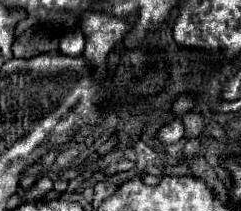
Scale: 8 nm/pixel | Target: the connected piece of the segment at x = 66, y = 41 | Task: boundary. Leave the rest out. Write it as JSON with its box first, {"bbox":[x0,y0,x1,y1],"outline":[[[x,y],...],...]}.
{"bbox":[60,30,84,58],"outline":[[[72,30],[68,34],[62,36],[60,40],[60,50],[64,56],[70,56],[70,58],[76,58],[82,54],[84,50],[84,34],[82,30]]]}

